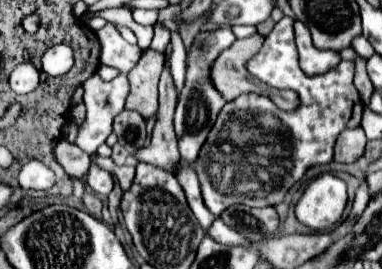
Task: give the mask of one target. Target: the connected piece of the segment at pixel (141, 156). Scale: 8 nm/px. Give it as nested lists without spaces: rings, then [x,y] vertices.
[[[166,60],[166,64],[164,64],[158,90],[160,90],[160,110],[156,114],[156,126],[152,132],[150,146],[138,149],[134,156],[140,162],[160,166],[174,174],[174,170],[180,162],[176,134],[174,134],[174,126],[172,126],[172,116],[174,116],[178,94],[176,94],[176,86],[174,86],[174,80],[170,74],[170,60]]]

